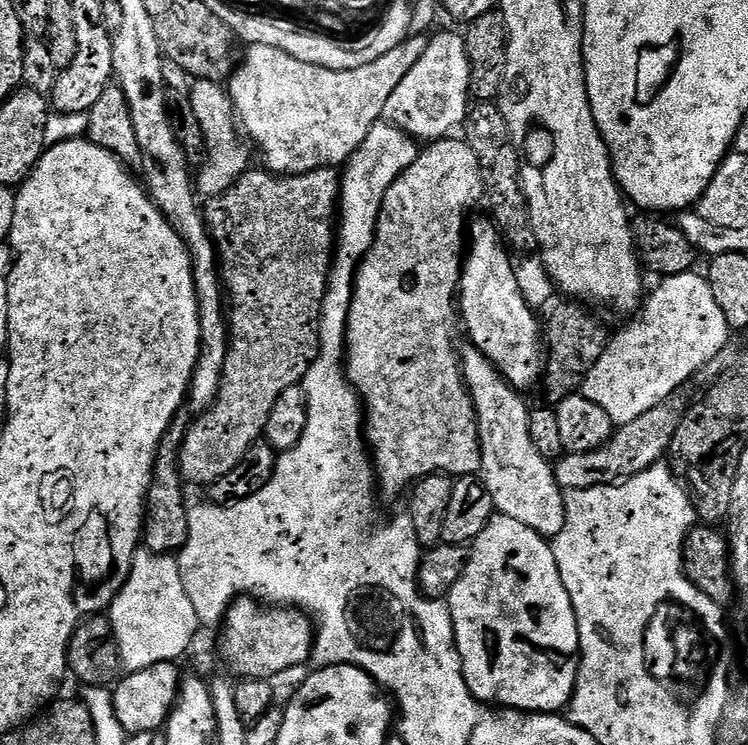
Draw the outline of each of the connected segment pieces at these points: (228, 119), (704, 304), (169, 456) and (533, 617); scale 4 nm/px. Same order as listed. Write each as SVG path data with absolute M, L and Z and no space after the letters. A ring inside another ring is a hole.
M195 79L191 84L190 108L200 128L206 150L206 160L194 176L194 188L201 197L211 198L220 196L240 179L242 173L249 171L251 147L241 136L232 97L228 95L227 89L210 79Z
M697 271L683 272L680 275L672 275L663 277L660 281L660 286L652 294L647 295L643 303L641 312L639 313L640 320L632 321L628 327L616 333L611 337L607 347L604 348L602 357L598 358L598 362L591 367L590 374L584 379L584 384L581 388L581 393L590 402L598 404L604 408L606 413L615 422L615 425L624 424L626 421L633 421L635 418L640 418L642 414L646 414L647 410L652 410L654 406L662 403L667 403L678 388L682 387L698 370L702 369L728 342L728 338L732 335L732 329L725 320L725 315L722 314L721 308L717 304L717 300L713 296L712 285L709 283L705 275L698 275Z
M178 426L171 429L166 440L166 450L160 450L156 455L152 472L151 486L145 500L144 526L142 540L145 547L160 555L171 555L184 548L189 538L188 504L184 502L184 479L180 473L180 443L184 440L185 429Z
M493 515L483 530L477 534L476 539L471 542L466 570L462 570L462 578L454 582L454 586L447 594L446 603L453 620L454 638L457 652L461 656L461 669L464 671L466 686L476 700L485 705L496 704L492 706L519 708L522 712L556 714L569 707L572 693L576 691L576 675L580 669L580 635L574 606L570 602L570 594L562 582L562 574L558 574L558 562L552 553L552 545L545 537L539 536L530 526L522 526L522 522L517 522L514 518Z

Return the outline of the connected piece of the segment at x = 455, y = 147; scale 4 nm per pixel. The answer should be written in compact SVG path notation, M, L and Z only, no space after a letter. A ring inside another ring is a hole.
M441 138L433 140L421 151L420 157L416 159L407 169L398 177L398 179L392 183L390 190L386 194L384 199L384 205L380 211L380 217L376 223L376 240L372 243L372 249L368 255L361 260L359 268L356 270L356 280L352 285L352 301L350 302L350 314L348 315L348 331L346 333L346 371L348 374L348 381L352 383L353 388L356 389L357 396L360 397L363 408L363 415L366 417L366 443L370 449L370 455L372 457L372 463L374 465L374 471L376 479L378 481L378 488L381 493L384 492L388 496L396 496L399 492L407 493L409 489L415 485L416 481L424 479L425 476L435 476L437 474L447 474L453 478L459 478L462 476L475 475L479 473L481 466L481 444L479 436L479 428L477 422L476 408L472 397L467 390L465 379L463 377L463 370L461 368L461 359L459 351L456 352L456 344L454 338L456 336L456 324L458 328L458 289L460 286L460 269L462 267L462 257L466 252L466 220L464 224L464 212L468 212L476 203L481 202L482 197L485 195L485 188L483 184L482 174L480 173L479 160L475 156L474 150L468 145L464 138L458 138L458 140L452 140L456 138Z

